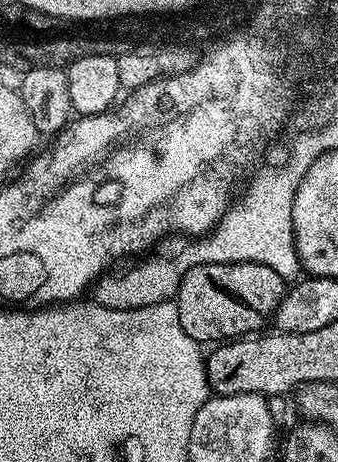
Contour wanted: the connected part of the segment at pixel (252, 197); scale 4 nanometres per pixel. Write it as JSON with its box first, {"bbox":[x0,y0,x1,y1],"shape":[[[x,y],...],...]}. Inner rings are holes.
{"bbox":[94,174,302,310],"shape":[[[264,174],[264,178],[253,177],[249,182],[248,191],[229,205],[216,229],[189,241],[192,243],[185,250],[178,251],[172,262],[168,258],[152,258],[141,266],[130,267],[125,274],[108,272],[97,278],[94,283],[96,305],[133,310],[150,304],[171,302],[176,297],[176,289],[184,273],[191,266],[202,264],[266,264],[266,268],[274,268],[274,272],[278,272],[278,276],[285,280],[299,279],[302,267],[292,231],[295,194],[288,194],[288,190],[276,190],[276,178],[272,178],[272,174]]]}

